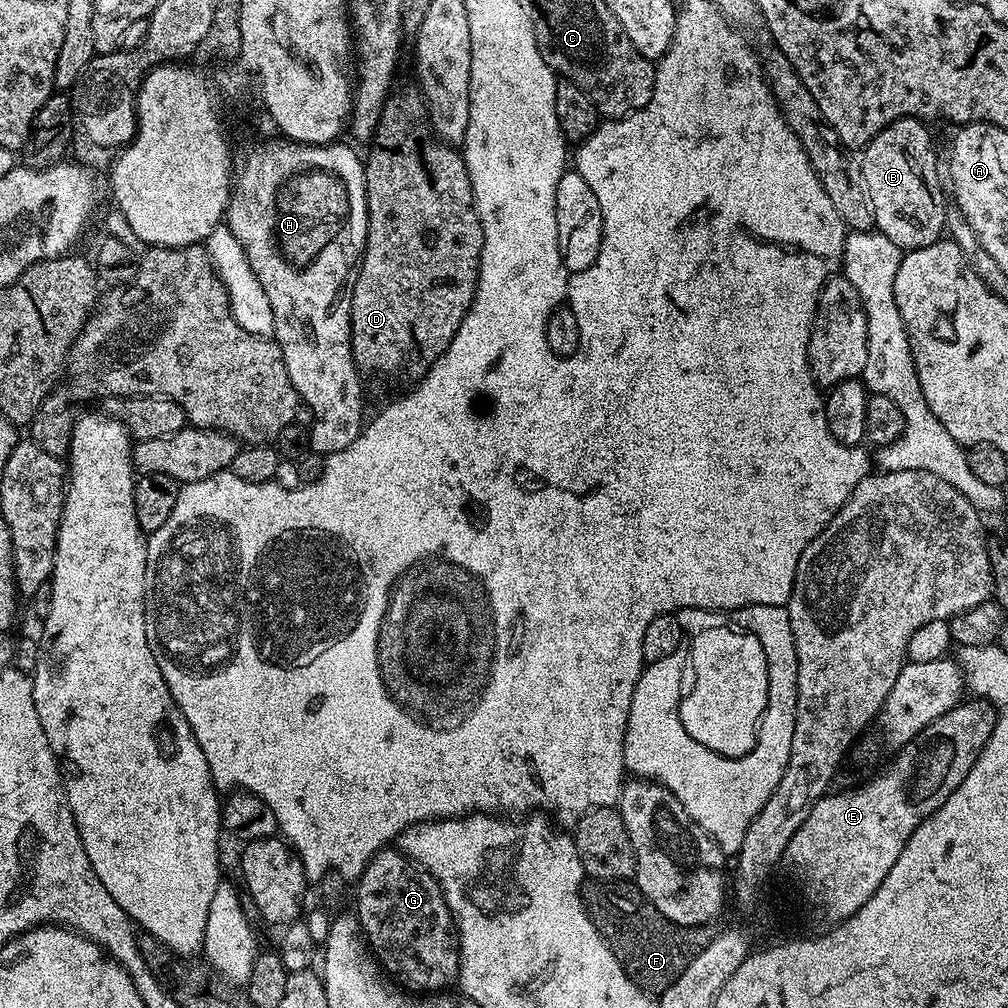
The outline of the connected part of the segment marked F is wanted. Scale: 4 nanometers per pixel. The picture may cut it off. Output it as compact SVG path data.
M595 878L585 881L578 891L590 922L594 922L625 974L649 994L665 992L713 938L713 933L705 932L708 931L705 927L687 928L670 922L631 883Z

